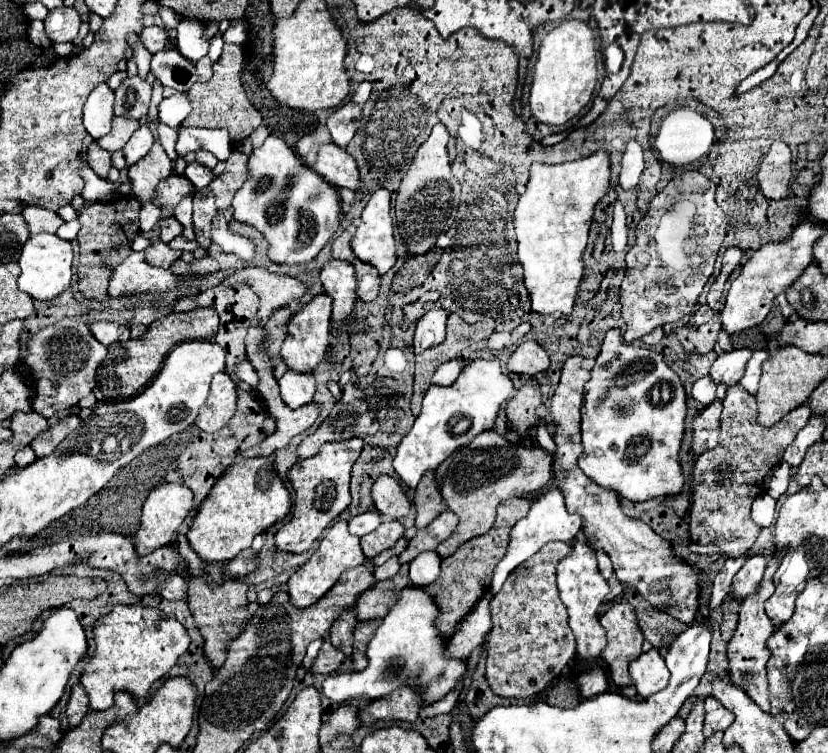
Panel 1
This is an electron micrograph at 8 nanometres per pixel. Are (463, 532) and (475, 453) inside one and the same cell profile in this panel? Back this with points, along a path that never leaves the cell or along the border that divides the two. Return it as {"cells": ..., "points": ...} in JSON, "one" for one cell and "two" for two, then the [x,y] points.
{"cells":"one","points":[[471,491]]}

